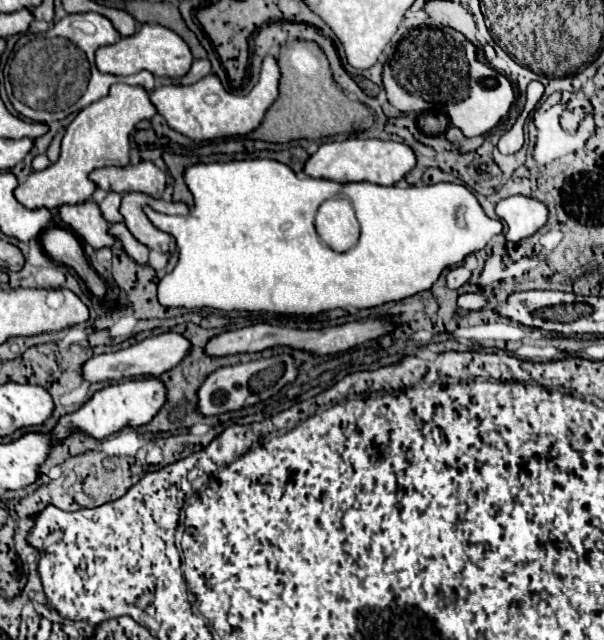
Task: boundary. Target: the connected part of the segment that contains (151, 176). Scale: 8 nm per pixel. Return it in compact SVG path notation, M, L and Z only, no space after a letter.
M140 162L124 168L100 168L90 174L90 180L106 192L144 192L152 198L160 198L166 188L166 174L152 162Z

